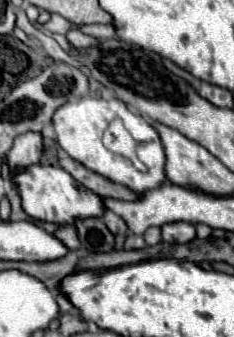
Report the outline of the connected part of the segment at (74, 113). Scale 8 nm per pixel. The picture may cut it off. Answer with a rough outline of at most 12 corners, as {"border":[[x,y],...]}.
{"border":[[83,97],[53,115],[57,145],[135,193],[159,187],[163,155],[139,171],[103,147],[113,119],[133,139],[159,139],[119,99]]}

